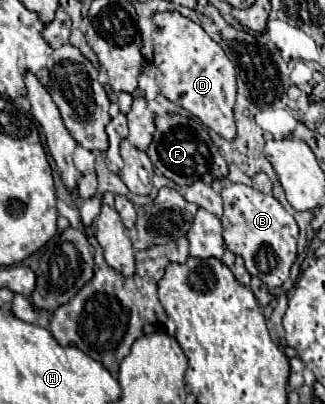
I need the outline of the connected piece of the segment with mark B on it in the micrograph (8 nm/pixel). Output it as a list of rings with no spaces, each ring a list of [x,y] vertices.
[[[231,184],[223,188],[221,198],[225,206],[221,222],[227,248],[245,260],[251,276],[261,278],[269,288],[283,286],[283,282],[289,278],[297,252],[299,228],[295,218],[271,194],[261,194],[245,184]]]

